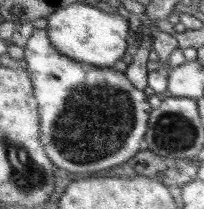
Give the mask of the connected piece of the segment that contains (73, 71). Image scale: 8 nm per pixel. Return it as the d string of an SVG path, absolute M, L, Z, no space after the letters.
M34 28L24 45L27 63L26 73L30 77L38 104L40 143L44 151L58 168L72 173L96 173L102 169L116 169L146 146L150 117L154 112L154 101L150 101L149 89L137 89L122 69L99 67L77 61L59 53L53 47L48 29Z

